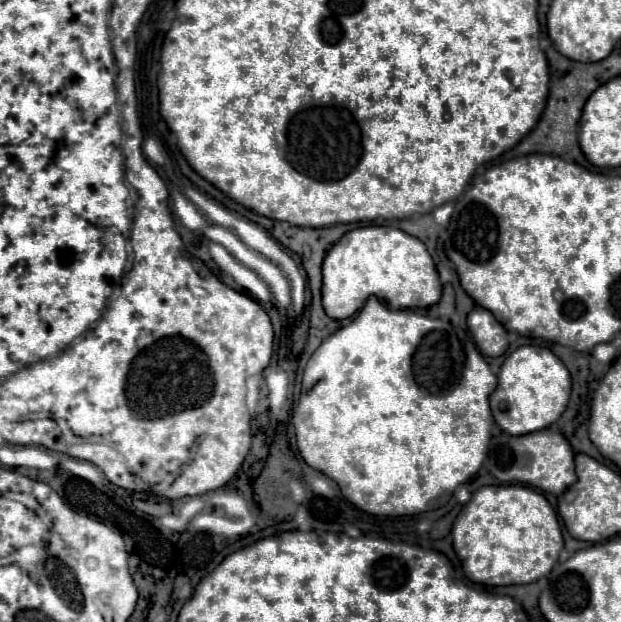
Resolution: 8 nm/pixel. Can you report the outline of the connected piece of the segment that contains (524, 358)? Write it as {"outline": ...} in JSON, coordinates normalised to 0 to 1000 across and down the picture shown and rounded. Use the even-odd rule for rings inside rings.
{"outline":[[[837,556],[808,585],[802,624],[789,637],[789,656],[799,682],[824,698],[841,701],[873,691],[895,678],[911,659],[918,640],[918,601],[905,579],[876,556]]]}

